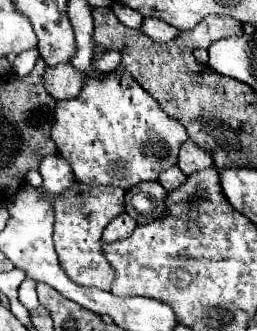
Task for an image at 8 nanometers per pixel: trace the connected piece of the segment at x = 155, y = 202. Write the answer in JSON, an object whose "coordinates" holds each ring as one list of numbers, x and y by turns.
{"coordinates":[[144,182,126,192,126,212,138,222,148,224,164,216,166,190,158,182]]}

